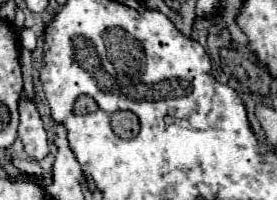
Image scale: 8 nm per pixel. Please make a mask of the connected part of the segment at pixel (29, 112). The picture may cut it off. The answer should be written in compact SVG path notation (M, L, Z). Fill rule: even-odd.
M20 97L18 111L20 111L18 137L24 145L24 151L32 159L40 161L50 153L50 141L48 141L48 133L44 129L44 123L40 119L40 113L36 109L36 103L28 97Z

